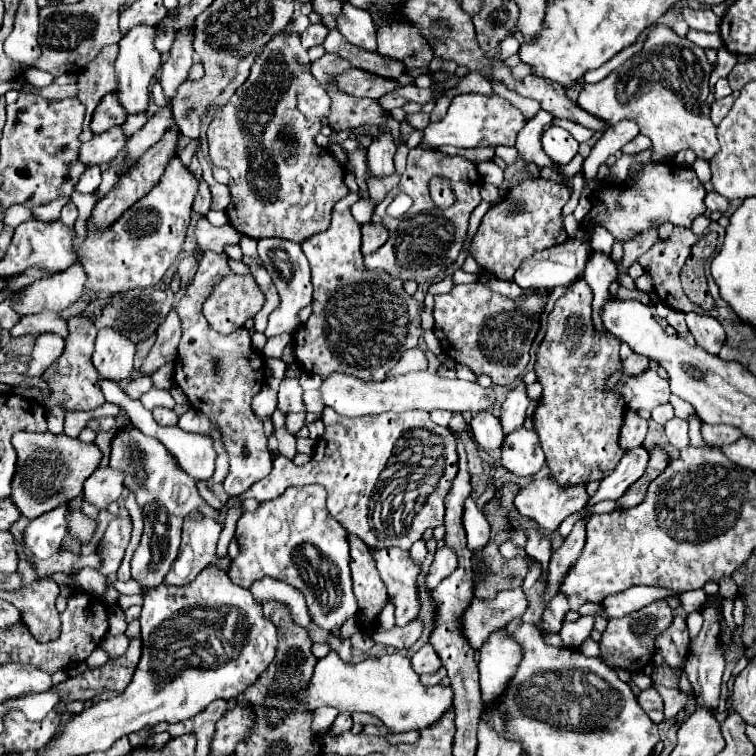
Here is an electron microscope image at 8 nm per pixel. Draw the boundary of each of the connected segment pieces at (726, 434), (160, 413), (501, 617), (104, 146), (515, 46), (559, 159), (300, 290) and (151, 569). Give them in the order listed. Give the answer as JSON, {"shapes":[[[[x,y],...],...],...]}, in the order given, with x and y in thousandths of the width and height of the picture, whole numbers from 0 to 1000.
{"shapes":[[[[938,561],[927,563],[927,574],[930,574],[930,582],[943,590],[970,587],[983,577],[978,571],[978,566],[972,566],[972,563],[938,563]]],[[[216,537],[202,540],[202,553],[205,553],[205,558],[210,558],[210,563],[231,563],[237,556],[237,550],[229,542],[216,540]]],[[[668,780],[660,783],[652,794],[634,794],[628,791],[623,796],[623,804],[618,804],[618,815],[612,815],[612,836],[618,836],[618,847],[623,847],[623,854],[634,860],[644,844],[665,833],[676,820],[684,820],[697,807],[700,796],[692,780]]],[[[147,169],[131,180],[123,180],[118,188],[107,190],[104,214],[110,214],[112,220],[147,214],[155,206],[155,201],[165,193],[165,188],[168,183],[163,180],[160,169]]],[[[679,48],[676,50],[668,50],[663,56],[663,79],[671,79],[673,74],[684,71],[684,66],[687,66],[687,56]]],[[[729,167],[726,172],[718,175],[718,198],[721,204],[739,220],[755,214],[755,209],[763,204],[766,198],[766,188],[745,169],[739,167]]],[[[345,315],[340,320],[340,333],[343,333],[343,341],[348,344],[348,352],[358,362],[361,376],[366,378],[369,392],[372,392],[372,405],[358,415],[356,431],[351,437],[351,444],[358,447],[358,444],[366,444],[372,439],[388,442],[390,434],[396,434],[393,413],[401,405],[409,405],[411,402],[411,389],[414,389],[411,357],[409,357],[406,341],[403,341],[403,336],[401,336],[401,331],[398,331],[396,323],[382,320],[382,317],[374,317],[374,315]]],[[[171,563],[152,577],[147,590],[147,616],[160,619],[165,624],[165,646],[171,651],[179,651],[181,664],[192,680],[192,704],[173,741],[176,767],[181,767],[189,778],[205,778],[216,772],[221,757],[231,743],[231,735],[237,733],[239,693],[245,683],[263,672],[266,677],[271,677],[271,683],[287,688],[290,675],[276,672],[266,661],[258,646],[258,635],[253,635],[253,630],[247,630],[237,619],[234,608],[224,601],[224,595],[208,579],[192,577],[179,563]]]]}

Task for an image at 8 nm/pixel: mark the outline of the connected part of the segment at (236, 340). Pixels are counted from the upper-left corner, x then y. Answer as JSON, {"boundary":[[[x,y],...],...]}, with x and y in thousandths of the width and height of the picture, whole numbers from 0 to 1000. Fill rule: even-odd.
{"boundary":[[[269,333],[266,344],[263,344],[263,354],[258,360],[258,370],[247,381],[239,399],[234,402],[234,415],[237,415],[237,423],[239,423],[242,444],[239,444],[237,468],[234,468],[234,476],[231,476],[231,508],[245,519],[253,537],[258,542],[271,545],[274,550],[279,550],[279,556],[284,556],[284,563],[290,566],[290,571],[295,571],[295,585],[298,585],[303,611],[306,611],[306,619],[303,619],[303,627],[300,627],[300,632],[295,638],[295,646],[298,646],[298,651],[303,656],[316,656],[316,653],[327,651],[337,640],[337,635],[345,635],[358,624],[361,603],[358,603],[358,598],[353,593],[353,577],[348,571],[348,558],[337,550],[337,545],[332,540],[332,526],[345,516],[345,508],[351,503],[348,471],[343,466],[337,466],[337,481],[332,479],[332,474],[335,474],[332,447],[329,447],[329,439],[324,434],[316,434],[313,439],[306,439],[303,444],[298,444],[298,442],[284,439],[274,429],[274,423],[269,423],[269,415],[266,415],[269,397],[279,389],[276,376],[282,370],[282,365],[295,368],[298,360],[306,360],[303,352],[300,352],[300,339],[298,336],[287,339],[284,333]]]}

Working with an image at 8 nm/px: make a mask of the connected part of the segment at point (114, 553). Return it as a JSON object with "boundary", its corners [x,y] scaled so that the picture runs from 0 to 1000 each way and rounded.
{"boundary":[[[155,683],[152,688],[147,688],[142,704],[136,706],[136,725],[131,730],[131,738],[136,741],[136,749],[134,749],[134,759],[144,762],[149,757],[155,757],[163,735],[165,735],[165,728],[168,728],[168,720],[171,720],[171,712],[173,712],[173,688],[171,685],[160,685]]]}

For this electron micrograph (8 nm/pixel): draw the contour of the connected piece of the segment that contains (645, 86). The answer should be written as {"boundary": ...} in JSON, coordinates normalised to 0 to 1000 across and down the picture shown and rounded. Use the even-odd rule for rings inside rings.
{"boundary":[[[869,34],[858,42],[845,71],[835,74],[832,82],[800,106],[774,111],[763,138],[806,167],[824,156],[840,159],[848,167],[848,177],[864,188],[861,214],[888,214],[901,198],[917,198],[922,206],[940,212],[946,198],[951,198],[951,188],[935,138],[938,101],[940,87],[925,61],[896,48],[882,34]]]}

